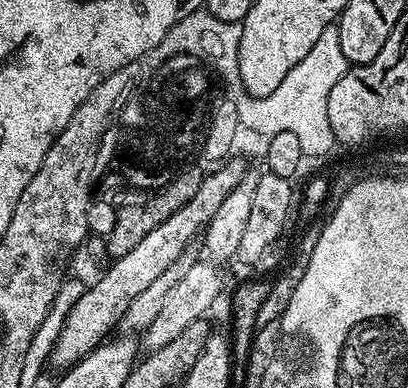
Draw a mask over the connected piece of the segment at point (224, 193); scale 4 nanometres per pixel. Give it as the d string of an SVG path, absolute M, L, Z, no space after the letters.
M227 158L221 166L211 170L214 171L211 175L209 172L203 178L200 189L196 189L196 197L192 197L188 205L176 209L176 213L172 213L168 221L163 221L156 229L152 229L152 233L148 233L148 237L144 237L144 241L140 241L136 249L124 253L124 257L113 260L109 264L110 271L104 272L94 284L91 282L80 297L80 301L72 305L72 313L68 313L68 321L64 321L60 337L56 337L56 345L48 360L49 366L69 369L79 359L83 359L85 355L106 342L111 332L117 328L128 305L132 305L132 301L136 301L136 296L144 293L144 289L148 289L148 285L152 285L152 281L156 281L156 277L160 277L164 269L168 269L183 258L182 250L189 245L190 238L197 231L199 234L204 225L210 222L224 199L228 197L229 191L239 185L247 170L248 163L244 160Z

